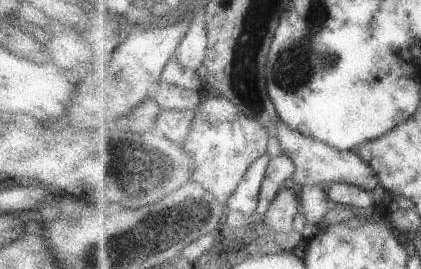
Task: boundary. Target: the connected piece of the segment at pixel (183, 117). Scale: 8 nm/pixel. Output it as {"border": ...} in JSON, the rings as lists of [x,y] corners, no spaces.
{"border":[[[197,109],[163,110],[157,120],[154,133],[167,138],[178,146],[182,146],[190,134]]]}

